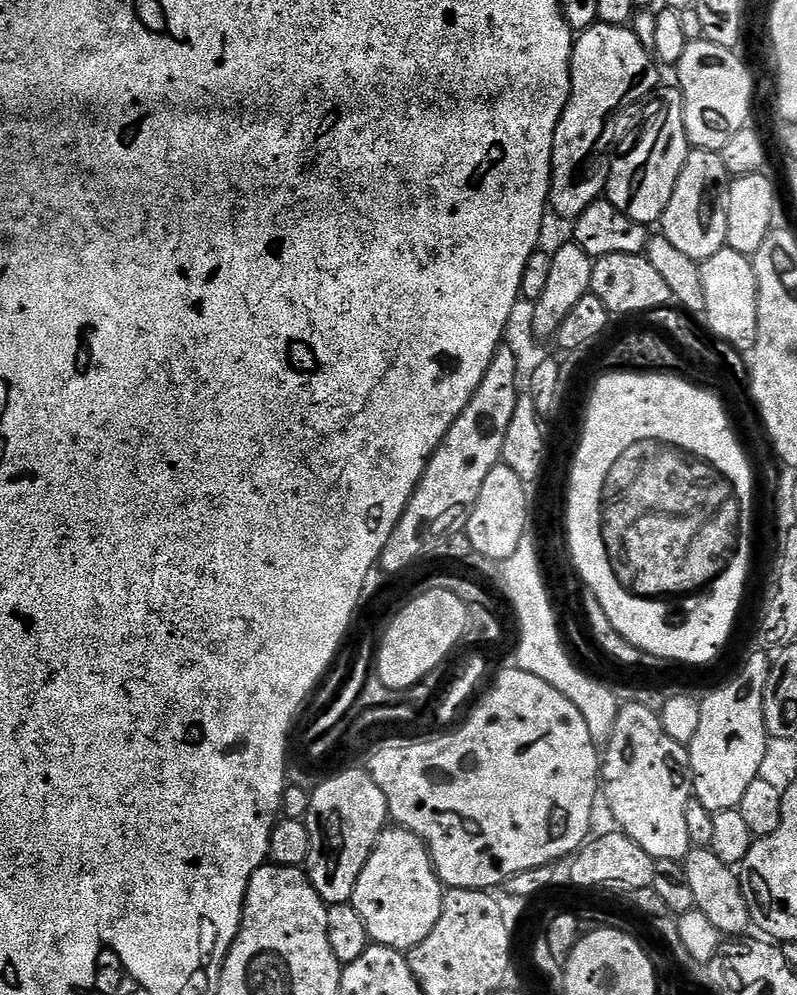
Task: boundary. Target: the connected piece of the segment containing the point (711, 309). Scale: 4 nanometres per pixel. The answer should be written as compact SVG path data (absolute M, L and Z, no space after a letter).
M726 246L722 250L718 250L718 254L699 261L699 266L702 274L702 290L706 294L706 306L702 316L703 319L708 319L707 331L715 339L722 340L724 343L740 349L741 353L751 353L758 330L758 282L752 269L751 259L743 256L738 250Z

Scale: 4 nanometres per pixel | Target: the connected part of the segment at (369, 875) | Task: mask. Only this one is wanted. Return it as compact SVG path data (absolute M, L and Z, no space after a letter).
M388 826L377 838L362 874L358 874L350 903L362 914L371 943L407 950L434 930L434 922L442 914L444 893L428 847L413 832Z

